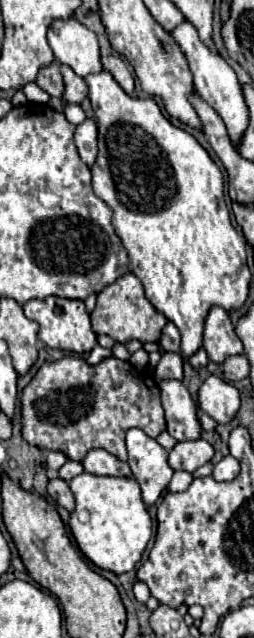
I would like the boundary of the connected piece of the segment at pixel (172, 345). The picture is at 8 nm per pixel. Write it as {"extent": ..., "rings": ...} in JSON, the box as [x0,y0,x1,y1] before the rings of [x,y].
{"extent":[159,322,181,352],"rings":[[[169,322],[165,328],[163,328],[163,334],[159,338],[159,344],[163,350],[167,352],[179,352],[181,350],[181,334],[179,330],[175,328],[173,322]]]}

